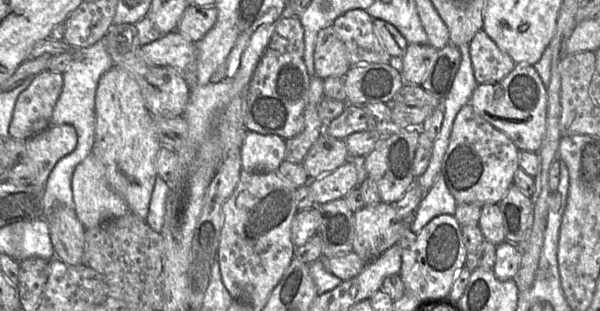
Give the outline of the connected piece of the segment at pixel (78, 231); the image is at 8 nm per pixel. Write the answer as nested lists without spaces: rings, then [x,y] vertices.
[[[58,206],[50,217],[54,258],[69,265],[83,263],[85,228],[73,207]]]

